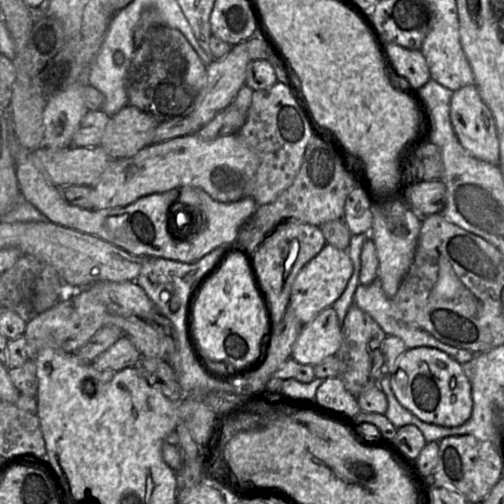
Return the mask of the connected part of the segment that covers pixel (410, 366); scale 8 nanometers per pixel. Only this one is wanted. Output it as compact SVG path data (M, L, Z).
M406 349L393 366L390 386L397 401L425 423L457 427L472 414L471 383L463 365L438 349Z

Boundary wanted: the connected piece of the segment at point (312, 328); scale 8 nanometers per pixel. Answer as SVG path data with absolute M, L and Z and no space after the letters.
M332 306L325 308L309 323L303 325L292 350L292 358L300 364L316 366L335 356L342 342L342 326Z

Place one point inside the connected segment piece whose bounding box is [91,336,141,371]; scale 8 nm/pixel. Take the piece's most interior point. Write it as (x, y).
(122, 354)

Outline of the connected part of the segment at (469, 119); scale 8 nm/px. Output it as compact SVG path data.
M475 84L453 91L450 100L450 121L459 142L467 152L479 160L498 165L500 150L495 119Z

